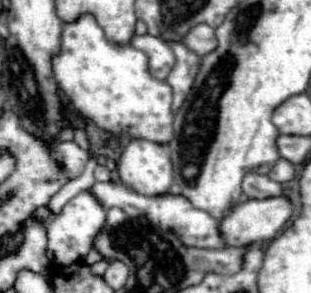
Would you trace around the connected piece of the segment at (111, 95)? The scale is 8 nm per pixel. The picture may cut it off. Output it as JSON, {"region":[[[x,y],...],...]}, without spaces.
{"region":[[[80,16],[72,24],[64,24],[62,30],[62,54],[52,60],[54,76],[60,90],[70,98],[74,108],[98,128],[112,134],[116,140],[134,140],[144,138],[156,144],[168,144],[174,138],[174,114],[172,114],[172,88],[168,82],[158,80],[148,70],[148,56],[132,46],[118,46],[106,40],[102,28],[94,16]]]}

